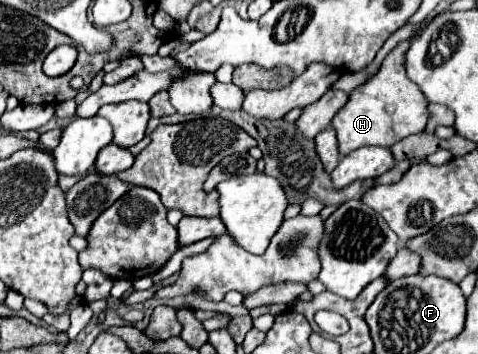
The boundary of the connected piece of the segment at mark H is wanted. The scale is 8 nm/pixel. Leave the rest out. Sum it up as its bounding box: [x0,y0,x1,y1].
[332,42,428,156]

